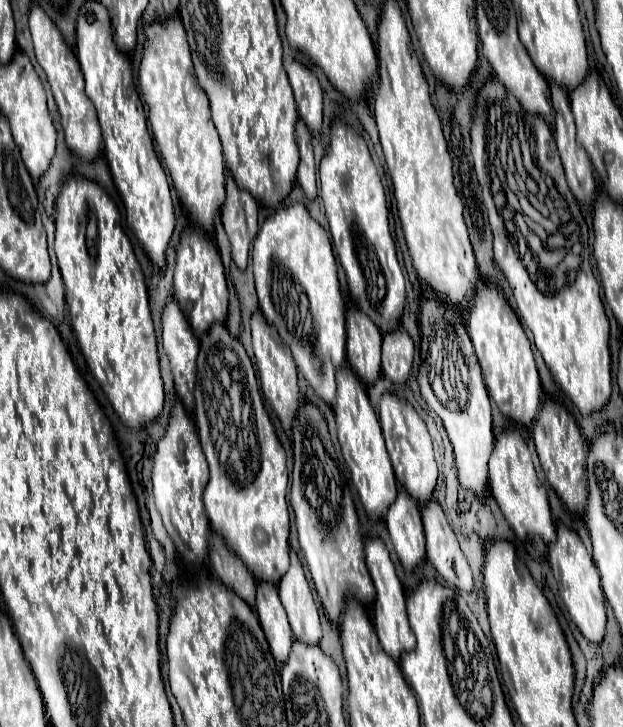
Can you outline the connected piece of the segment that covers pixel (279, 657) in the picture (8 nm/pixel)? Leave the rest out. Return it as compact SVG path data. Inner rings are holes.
M258 582L256 594L256 612L270 644L270 652L276 664L284 664L290 654L290 646L294 642L292 630L288 630L288 618L282 608L282 602L276 594L276 586L268 582Z

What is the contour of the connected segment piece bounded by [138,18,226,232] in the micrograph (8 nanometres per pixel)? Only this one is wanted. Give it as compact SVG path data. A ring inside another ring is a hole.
M180 18L154 22L152 26L148 26L146 36L148 42L144 48L138 80L142 100L148 106L148 124L172 176L178 198L184 202L190 216L206 232L212 232L214 216L224 204L226 166L220 138L208 110L208 96L200 90L196 82L190 46Z

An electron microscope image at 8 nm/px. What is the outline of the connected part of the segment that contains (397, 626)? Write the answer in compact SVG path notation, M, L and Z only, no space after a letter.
M368 538L366 540L366 566L368 566L368 572L370 572L372 582L376 586L374 628L376 628L378 640L380 640L384 652L388 656L392 656L394 660L398 660L402 652L414 650L414 634L410 630L408 616L406 616L406 598L404 598L402 584L400 584L400 580L396 576L390 554L388 554L388 550L386 550L386 546L384 546L384 542L380 538Z

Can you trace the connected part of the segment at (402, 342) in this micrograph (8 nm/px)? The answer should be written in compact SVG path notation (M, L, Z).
M402 326L394 332L384 334L382 372L390 382L404 384L410 378L412 356L414 356L414 344Z

